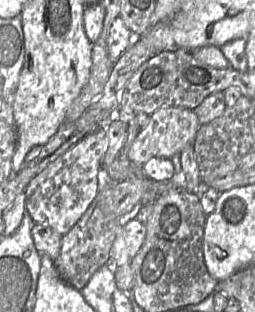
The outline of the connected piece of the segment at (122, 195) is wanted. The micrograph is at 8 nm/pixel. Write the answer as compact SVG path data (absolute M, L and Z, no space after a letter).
M105 169L98 174L99 192L81 219L62 236L59 256L54 260L60 278L78 290L83 289L93 274L111 263L111 249L121 230L120 218L139 203L153 183L147 176L126 179L122 182L109 181Z

